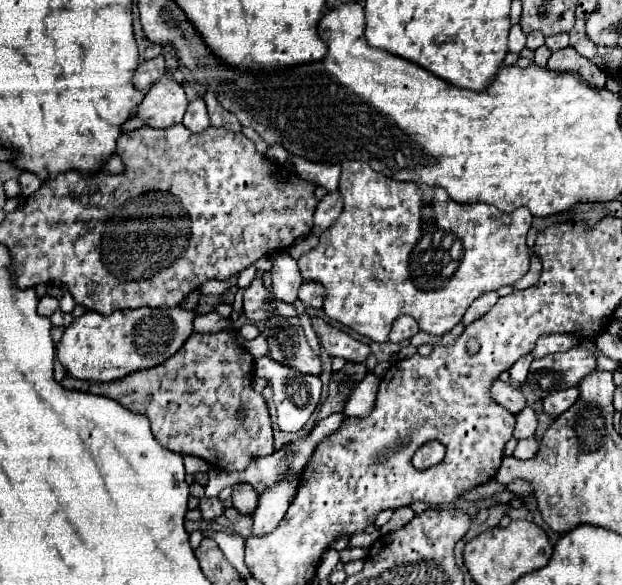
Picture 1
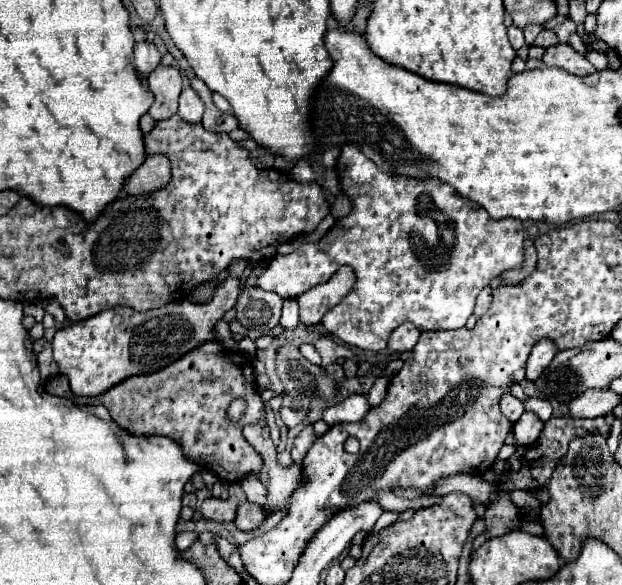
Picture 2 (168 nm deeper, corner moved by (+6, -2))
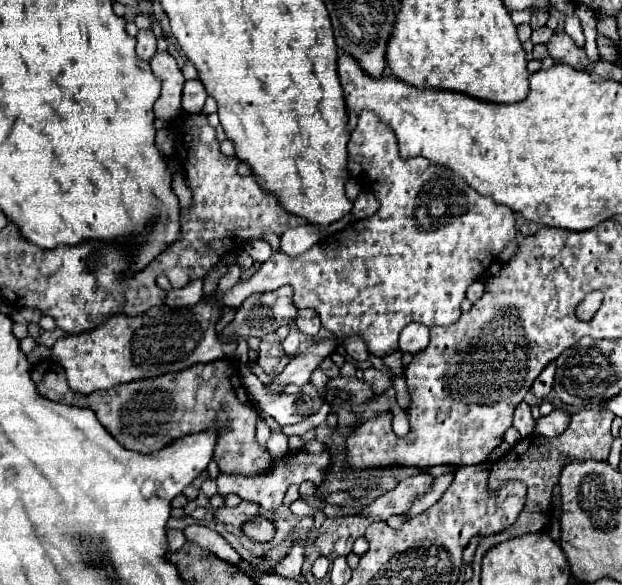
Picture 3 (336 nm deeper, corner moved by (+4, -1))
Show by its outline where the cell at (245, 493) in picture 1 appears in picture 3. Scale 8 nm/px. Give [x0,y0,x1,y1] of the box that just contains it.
[242,515,276,543]

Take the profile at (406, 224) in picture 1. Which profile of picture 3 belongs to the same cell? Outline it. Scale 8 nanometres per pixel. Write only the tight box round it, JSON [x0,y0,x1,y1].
[218,111,516,357]

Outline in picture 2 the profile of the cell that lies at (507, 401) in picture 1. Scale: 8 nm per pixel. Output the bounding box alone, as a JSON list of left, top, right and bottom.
[500,392,524,422]

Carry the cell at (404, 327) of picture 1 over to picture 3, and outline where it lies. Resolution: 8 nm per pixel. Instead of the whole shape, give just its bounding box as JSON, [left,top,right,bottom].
[400,323,430,353]

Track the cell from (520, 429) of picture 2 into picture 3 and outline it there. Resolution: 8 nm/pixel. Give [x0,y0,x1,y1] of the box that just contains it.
[534,409,572,437]

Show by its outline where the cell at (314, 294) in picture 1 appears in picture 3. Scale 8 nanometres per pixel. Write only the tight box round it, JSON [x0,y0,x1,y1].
[296,309,320,337]

